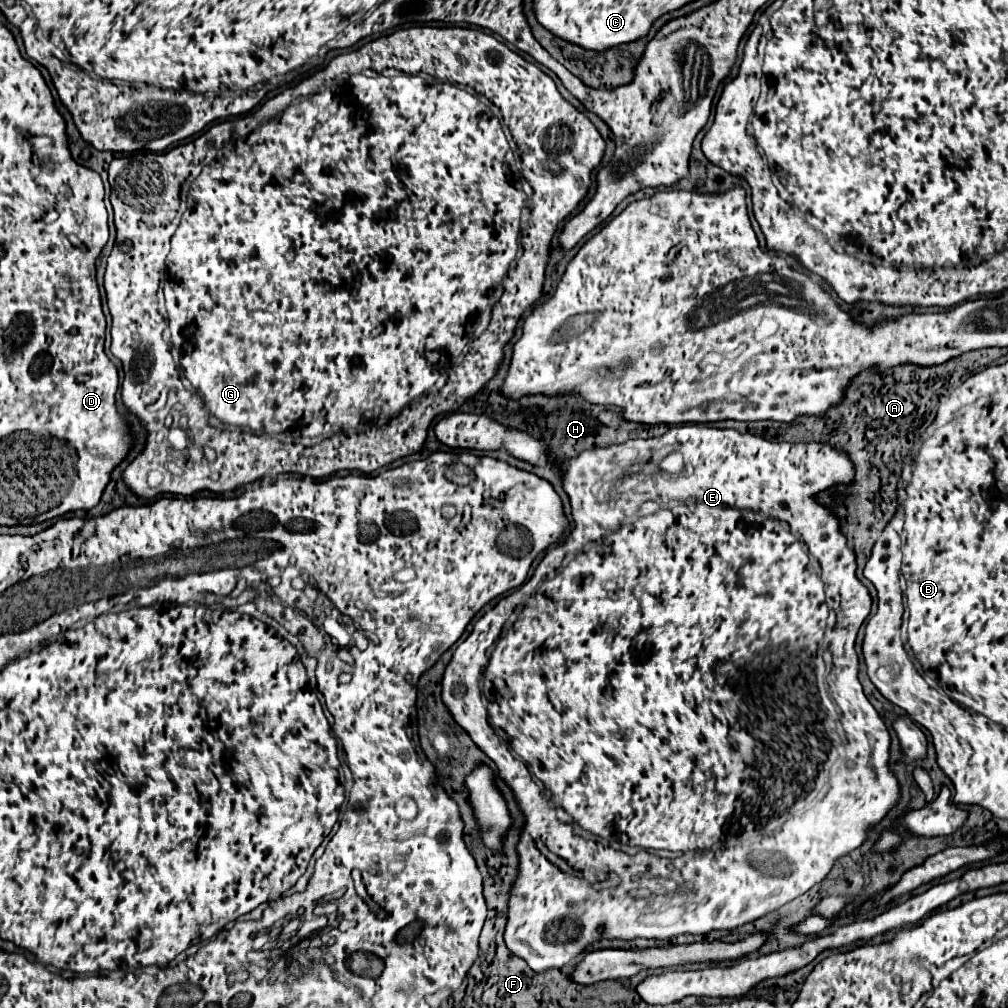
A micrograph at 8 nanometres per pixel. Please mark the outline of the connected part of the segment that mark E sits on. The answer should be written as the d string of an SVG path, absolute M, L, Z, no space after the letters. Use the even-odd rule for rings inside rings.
M678 426L678 428L666 432L664 436L658 436L658 438L628 440L628 442L618 444L618 446L606 446L606 448L584 450L584 452L580 452L580 454L574 456L574 458L562 460L562 468L558 468L558 470L560 470L560 476L562 476L564 492L566 492L568 498L570 498L570 508L572 508L572 518L574 518L572 530L568 532L568 536L564 538L562 544L558 544L556 548L548 548L548 550L546 550L546 556L542 558L542 562L540 562L538 568L534 570L534 576L532 576L528 582L524 582L524 584L522 584L518 590L514 590L510 596L506 596L506 598L502 598L498 604L494 604L494 606L474 624L470 636L454 648L452 658L450 658L450 662L448 662L448 666L446 666L446 672L444 672L444 680L442 680L442 702L446 704L446 708L448 708L448 712L452 714L454 722L456 722L464 732L468 732L468 736L472 738L472 742L496 764L496 774L498 774L498 778L502 778L502 780L508 784L508 788L512 790L514 800L516 800L520 812L524 814L524 828L522 828L522 832L520 832L520 842L516 844L516 852L518 852L518 858L520 858L520 866L518 866L518 876L516 876L516 880L514 880L514 886L510 888L510 898L508 898L508 922L506 922L506 930L504 930L504 942L506 942L508 950L510 950L512 954L524 958L526 964L528 964L534 972L544 972L544 970L550 970L550 968L562 968L562 966L566 966L570 960L574 960L588 944L592 944L592 942L596 942L596 940L602 940L602 938L608 938L608 940L612 940L612 938L622 938L622 940L632 940L632 938L658 938L658 940L666 940L666 938L680 936L680 934L706 934L706 932L710 932L710 930L734 930L734 928L738 928L738 926L742 926L742 924L746 924L746 922L754 922L754 920L766 916L768 912L778 910L778 908L784 906L786 902L798 898L800 894L808 892L814 884L822 882L822 880L830 874L830 870L834 868L834 862L836 862L838 858L850 854L852 850L860 848L860 846L868 840L868 830L870 830L872 826L880 824L880 822L884 820L884 816L900 802L900 784L898 784L898 778L894 776L894 772L890 770L890 742L892 742L892 740L890 740L890 732L888 732L888 728L884 726L882 718L878 716L876 708L868 702L868 698L866 698L866 694L864 694L864 690L862 690L862 684L858 682L858 654L856 654L856 650L854 650L854 640L856 640L856 634L858 634L862 622L864 622L866 616L870 614L872 598L870 598L866 586L856 578L854 550L848 548L848 542L846 542L846 536L844 536L842 530L840 530L838 518L830 512L828 506L824 506L822 502L816 500L816 496L818 496L820 492L824 492L824 490L836 488L836 486L840 486L840 484L850 486L850 484L854 482L854 464L852 464L852 460L848 458L846 452L836 450L836 448L824 444L824 442L770 442L770 440L760 438L760 436L754 436L754 434L740 434L740 432L730 430L730 428L720 430L720 428L710 428L710 426ZM634 462L644 462L644 480L648 482L648 490L654 488L654 486L658 486L658 494L664 492L662 502L656 503L664 504L671 500L677 500L679 502L686 502L686 504L678 504L678 506L674 506L674 508L662 508L662 510L656 510L654 514L640 516L640 518L636 518L634 522L626 524L626 518L630 516L630 492L634 492L634 490L626 490L626 494L622 494L622 482L628 482L628 476L624 476L624 470L626 470L626 466L634 466ZM673 467L683 469L683 472L681 474L671 473L675 472L674 469L676 468ZM828 620L834 622L834 638L830 644L830 652L833 660L833 667L831 670L832 678L827 679L828 684L826 684L826 682L820 684L818 672L820 672L820 674L824 672L824 662L822 662L822 638L824 638L824 630L826 630L826 626L828 626L828 624L826 624ZM482 674L484 674L484 696L486 696L486 702L488 702L488 710L486 710L486 702L484 702L484 696L482 696L482 690L480 690L480 682L478 682L478 680L482 678ZM776 674L780 674L780 680L782 680L782 692L778 692L778 694L772 692L772 684L770 684L770 678L772 678L772 682L774 682L774 676L776 676ZM790 678L796 678L796 686L800 686L800 690L796 690L794 698L790 698ZM834 701L840 706L840 710L842 710L842 726L844 726L846 740L848 740L848 742L846 742L846 770L838 770L832 778L829 777L827 779L822 770L824 770L824 764L830 760L828 754L836 748L836 730L834 730L834 722L840 720L840 718L838 718L838 708L836 708ZM498 736L500 736L504 742L508 742L510 750L512 750L520 760L524 760L524 764L530 768L530 772L544 784L544 788L552 794L552 802L554 802L558 808L566 810L566 812L572 816L572 820L574 820L578 826L582 826L584 830L596 832L596 836L608 838L608 842L614 842L614 840L616 840L616 842L628 844L628 846L634 844L634 846L638 846L638 848L642 848L642 850L672 850L672 852L704 850L702 856L708 856L708 870L706 870L706 868L704 868L702 872L698 870L698 874L696 874L696 876L690 876L690 878L688 878L688 876L684 878L682 872L678 870L678 872L664 872L664 874L666 874L666 880L660 880L660 878L658 878L658 880L646 880L646 884L652 884L652 882L656 884L654 888L648 888L654 896L656 896L656 894L664 894L666 898L670 898L670 896L676 896L676 894L688 894L688 892L692 892L692 894L694 894L692 900L688 898L688 900L684 902L686 912L684 912L676 922L666 924L666 926L660 926L660 924L642 924L640 918L642 918L642 914L646 914L646 912L650 910L652 898L646 900L648 906L640 906L640 898L634 898L634 896L630 894L630 890L636 890L636 880L628 880L626 888L618 888L618 890L600 890L600 892L598 892L598 890L590 890L590 888L594 888L592 884L606 880L608 872L612 872L612 870L616 872L616 870L618 870L618 868L616 868L618 864L614 864L614 860L612 860L612 848L600 850L600 848L602 848L600 844L582 840L580 836L574 834L572 826L558 822L558 818L556 818L556 806L554 806L550 800L544 798L540 786L536 784L536 780L532 778L532 774L528 772L528 768L522 766L522 762L518 762L518 758L514 758L514 754L502 744L502 740L500 740ZM728 830L732 832L732 846L722 844L722 836L728 834ZM542 848L546 848L546 850L550 850L552 854L556 854L558 858L562 858L562 860L570 866L570 872L562 872L558 866L554 866L554 864L542 854Z

